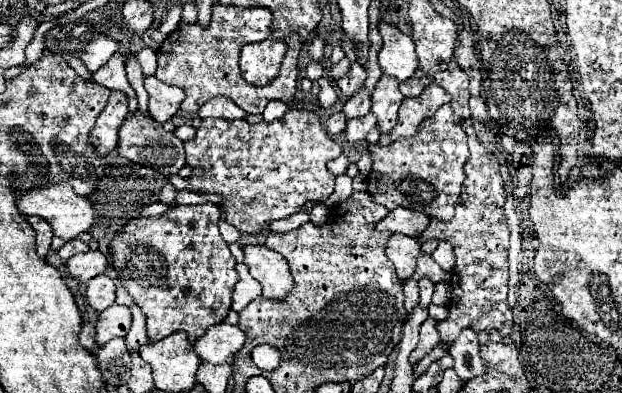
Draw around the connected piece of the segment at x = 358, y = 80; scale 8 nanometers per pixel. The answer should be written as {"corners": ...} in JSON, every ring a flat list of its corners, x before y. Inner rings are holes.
{"corners":[[355,61,355,63,351,65,349,73,337,81,337,87,341,89,341,93,343,93,343,95,351,97,351,95,355,95,355,93,363,87,365,77,367,77,367,75,365,75,365,69]]}

